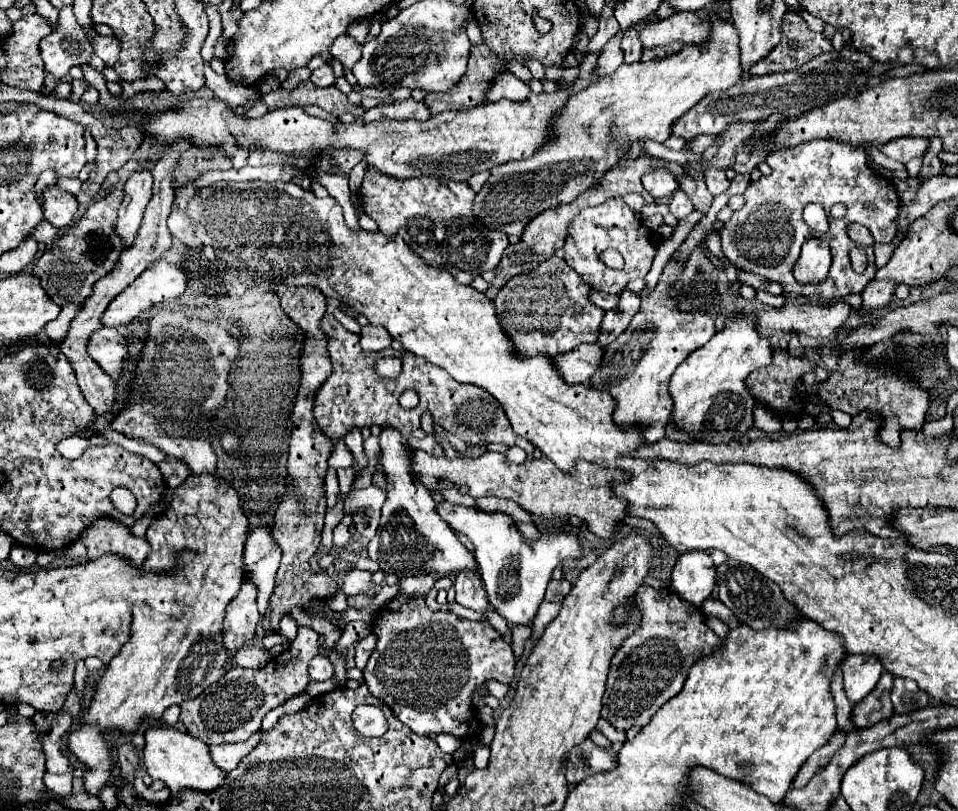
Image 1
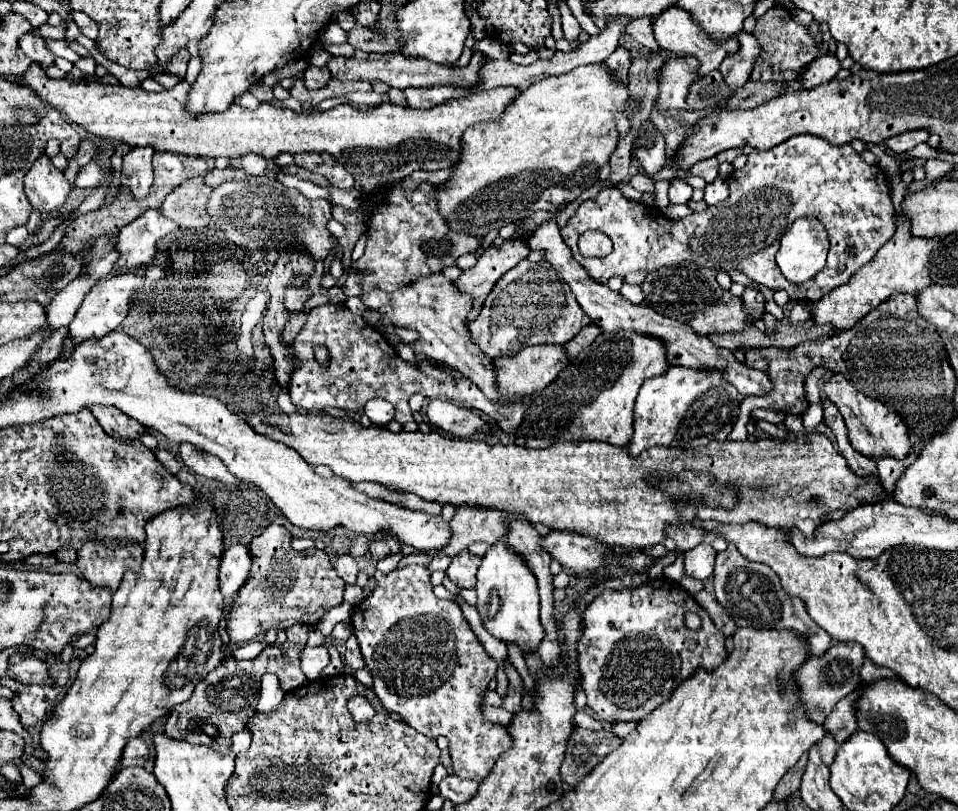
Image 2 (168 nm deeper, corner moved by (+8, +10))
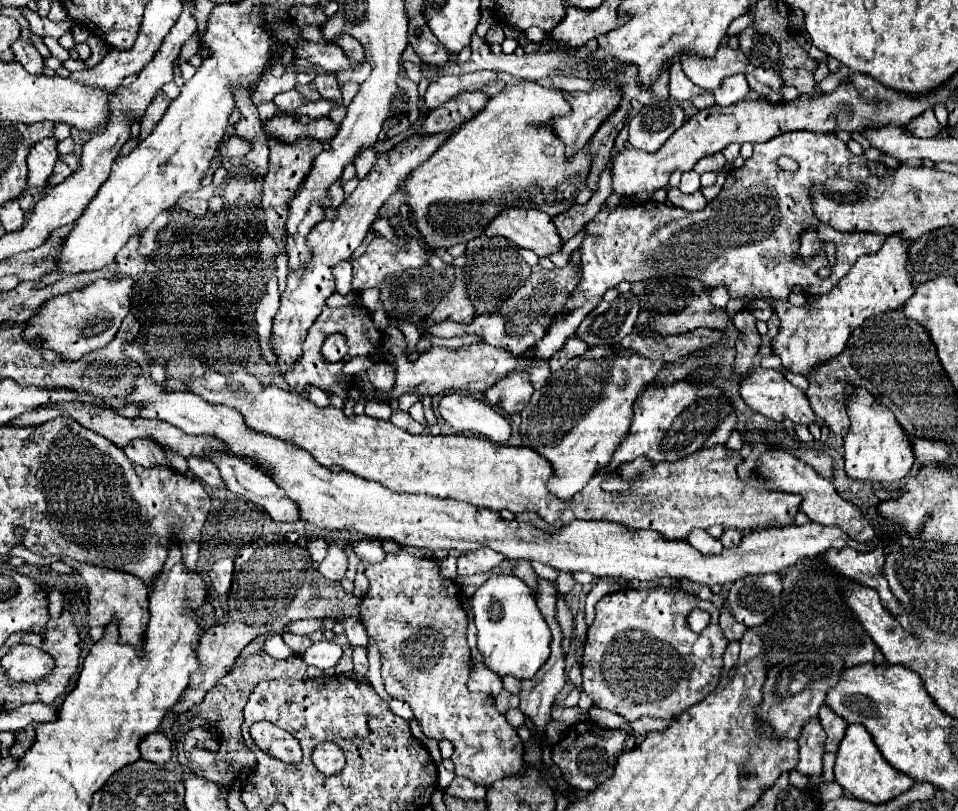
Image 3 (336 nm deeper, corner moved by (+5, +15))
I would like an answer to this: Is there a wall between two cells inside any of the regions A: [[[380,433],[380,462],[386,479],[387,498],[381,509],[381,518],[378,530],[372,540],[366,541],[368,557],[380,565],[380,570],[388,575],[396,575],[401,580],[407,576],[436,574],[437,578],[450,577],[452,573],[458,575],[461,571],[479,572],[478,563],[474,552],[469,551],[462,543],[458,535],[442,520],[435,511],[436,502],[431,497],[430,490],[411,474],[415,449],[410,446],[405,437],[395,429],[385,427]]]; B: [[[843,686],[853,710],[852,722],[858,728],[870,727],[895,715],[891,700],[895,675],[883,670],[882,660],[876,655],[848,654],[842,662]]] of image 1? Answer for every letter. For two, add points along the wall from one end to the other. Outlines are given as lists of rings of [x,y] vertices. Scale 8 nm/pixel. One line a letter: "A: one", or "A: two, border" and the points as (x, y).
A: one
B: two, border (883, 670), (874, 688), (854, 705)

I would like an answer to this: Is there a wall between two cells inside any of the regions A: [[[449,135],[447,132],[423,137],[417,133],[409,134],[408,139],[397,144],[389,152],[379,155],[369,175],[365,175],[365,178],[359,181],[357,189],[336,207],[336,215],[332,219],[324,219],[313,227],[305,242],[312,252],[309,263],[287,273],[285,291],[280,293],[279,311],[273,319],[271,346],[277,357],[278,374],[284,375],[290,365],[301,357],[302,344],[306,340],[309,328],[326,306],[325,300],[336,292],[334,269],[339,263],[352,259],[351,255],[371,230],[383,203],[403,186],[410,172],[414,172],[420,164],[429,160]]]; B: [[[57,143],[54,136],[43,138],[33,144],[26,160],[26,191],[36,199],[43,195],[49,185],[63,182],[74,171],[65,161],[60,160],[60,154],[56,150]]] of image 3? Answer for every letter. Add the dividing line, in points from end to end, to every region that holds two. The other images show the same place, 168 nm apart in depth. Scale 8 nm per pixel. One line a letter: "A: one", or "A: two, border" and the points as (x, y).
A: one
B: two, border (59, 158), (50, 174), (48, 180), (50, 184)

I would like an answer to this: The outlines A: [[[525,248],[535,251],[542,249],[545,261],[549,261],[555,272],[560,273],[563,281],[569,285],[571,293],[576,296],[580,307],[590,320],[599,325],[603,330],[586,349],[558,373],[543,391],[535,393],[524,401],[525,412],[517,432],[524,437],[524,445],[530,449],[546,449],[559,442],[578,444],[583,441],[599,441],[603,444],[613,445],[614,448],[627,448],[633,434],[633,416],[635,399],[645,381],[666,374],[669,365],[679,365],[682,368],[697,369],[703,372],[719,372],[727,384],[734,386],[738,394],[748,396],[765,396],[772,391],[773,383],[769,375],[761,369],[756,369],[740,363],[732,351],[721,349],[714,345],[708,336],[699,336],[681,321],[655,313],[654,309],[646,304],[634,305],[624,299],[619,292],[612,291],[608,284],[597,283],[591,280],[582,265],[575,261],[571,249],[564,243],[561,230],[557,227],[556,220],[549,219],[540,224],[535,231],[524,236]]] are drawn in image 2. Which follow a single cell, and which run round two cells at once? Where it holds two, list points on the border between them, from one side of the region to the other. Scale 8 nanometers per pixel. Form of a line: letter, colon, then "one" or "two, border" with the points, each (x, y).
A: two, border (603, 332), (618, 329), (654, 337), (662, 344), (663, 355), (669, 364)

